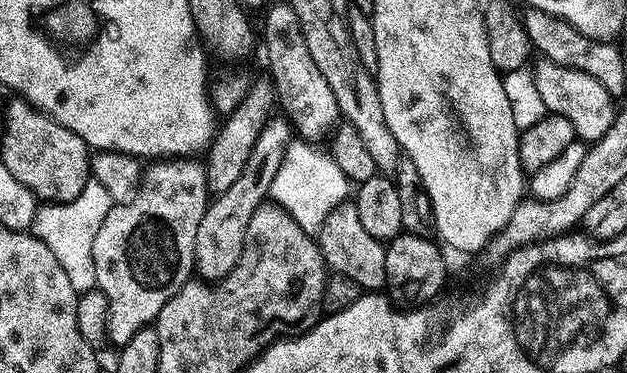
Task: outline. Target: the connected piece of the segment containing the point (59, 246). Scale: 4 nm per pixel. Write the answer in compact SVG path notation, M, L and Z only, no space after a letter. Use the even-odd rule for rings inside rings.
M90 178L76 197L67 203L46 203L39 206L38 216L34 219L33 234L37 235L48 249L52 249L56 261L64 269L68 276L68 282L76 292L93 291L96 284L94 281L94 262L92 261L92 241L96 241L96 232L100 225L104 225L104 217L108 217L111 209L111 201L108 197L108 189L100 185L94 178Z

